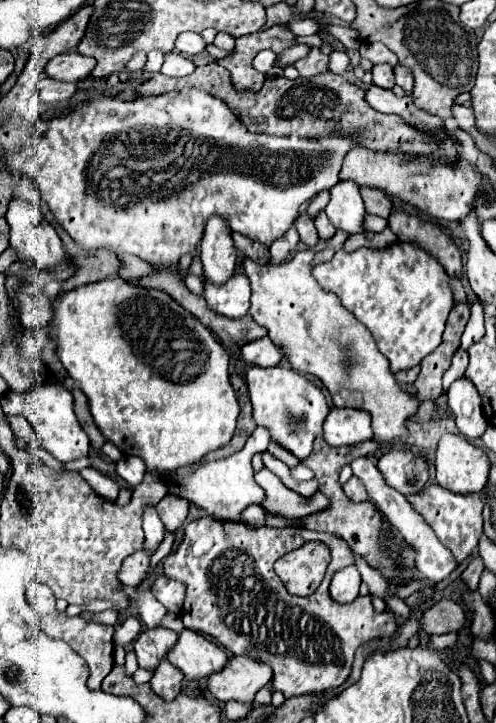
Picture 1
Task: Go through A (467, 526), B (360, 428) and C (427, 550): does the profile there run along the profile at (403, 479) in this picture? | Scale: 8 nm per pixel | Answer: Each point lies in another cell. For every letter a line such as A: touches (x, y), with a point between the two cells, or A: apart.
A: touches (418, 492)
B: apart
C: touches (386, 482)

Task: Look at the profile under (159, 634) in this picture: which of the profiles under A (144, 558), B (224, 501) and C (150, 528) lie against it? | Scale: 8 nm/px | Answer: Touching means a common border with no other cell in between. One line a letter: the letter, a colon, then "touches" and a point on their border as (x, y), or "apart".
A: apart
B: apart
C: apart

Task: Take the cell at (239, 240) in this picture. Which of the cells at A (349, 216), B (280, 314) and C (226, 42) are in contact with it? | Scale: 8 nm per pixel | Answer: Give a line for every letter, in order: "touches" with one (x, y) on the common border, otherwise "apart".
A: apart
B: touches (255, 261)
C: apart

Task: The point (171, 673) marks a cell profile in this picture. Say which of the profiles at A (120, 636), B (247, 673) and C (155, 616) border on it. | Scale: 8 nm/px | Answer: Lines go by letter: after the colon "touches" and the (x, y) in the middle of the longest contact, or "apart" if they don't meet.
A: apart
B: apart
C: apart

